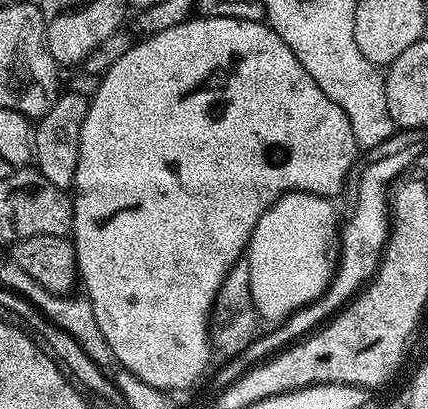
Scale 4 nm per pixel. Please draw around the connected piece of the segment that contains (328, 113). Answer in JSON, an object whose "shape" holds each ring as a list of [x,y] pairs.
{"shape":[[[192,16],[189,17],[188,21],[178,24],[174,28],[159,30],[156,34],[147,35],[147,37],[140,41],[137,41],[116,64],[102,75],[98,92],[90,98],[88,111],[86,112],[86,120],[82,124],[82,136],[80,137],[76,184],[74,187],[74,197],[72,198],[72,233],[70,235],[70,241],[76,248],[78,278],[82,283],[82,290],[84,286],[83,293],[90,300],[90,304],[94,308],[94,316],[98,320],[98,328],[100,329],[100,337],[103,345],[107,347],[107,349],[109,346],[109,348],[112,349],[113,356],[120,361],[119,365],[123,367],[123,369],[129,370],[134,376],[138,376],[138,380],[142,380],[146,384],[150,384],[159,390],[173,392],[172,390],[184,390],[191,382],[198,381],[200,373],[204,370],[204,365],[208,362],[208,352],[210,353],[209,323],[213,302],[216,299],[216,294],[219,293],[225,285],[232,266],[235,265],[245,253],[248,242],[251,240],[251,234],[254,232],[255,225],[258,224],[259,218],[266,213],[280,197],[292,191],[312,193],[318,195],[318,197],[329,200],[335,199],[335,194],[343,188],[344,181],[347,180],[348,173],[351,172],[352,165],[356,162],[358,147],[354,132],[350,128],[350,120],[346,120],[346,112],[342,112],[342,108],[338,108],[338,104],[334,104],[334,100],[330,100],[330,96],[326,96],[326,92],[322,92],[322,88],[318,88],[318,84],[314,84],[314,76],[310,76],[310,72],[306,72],[306,68],[302,68],[298,56],[294,56],[294,52],[290,52],[286,40],[282,40],[282,36],[278,36],[278,32],[274,32],[272,27],[264,22],[234,20],[233,18],[202,18]]]}

